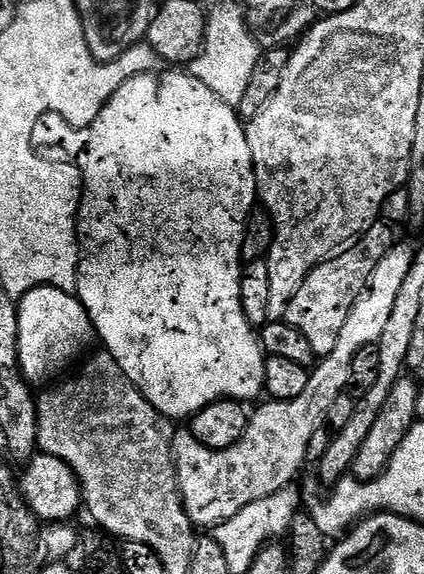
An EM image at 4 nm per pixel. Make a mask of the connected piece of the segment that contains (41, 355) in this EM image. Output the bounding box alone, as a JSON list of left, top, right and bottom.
[17,285,95,386]

